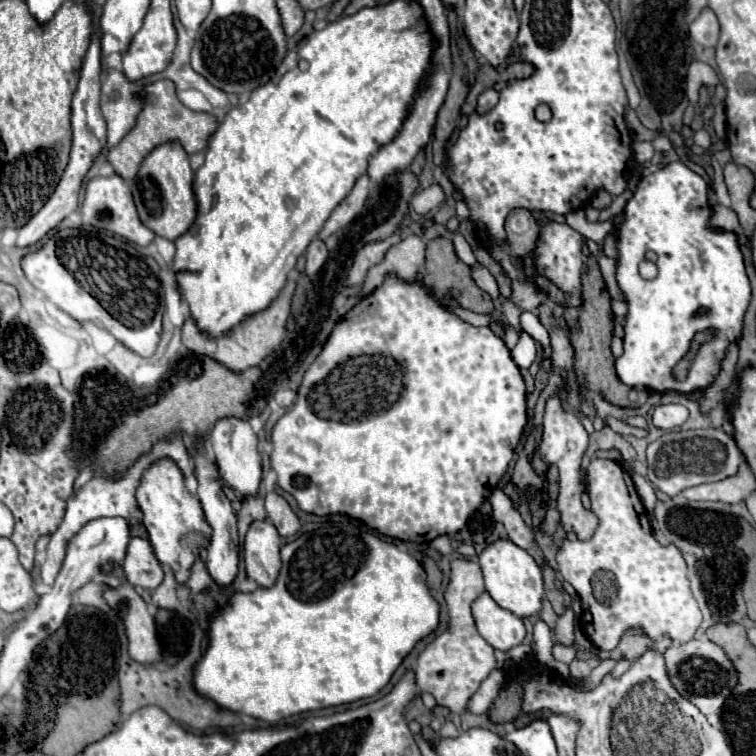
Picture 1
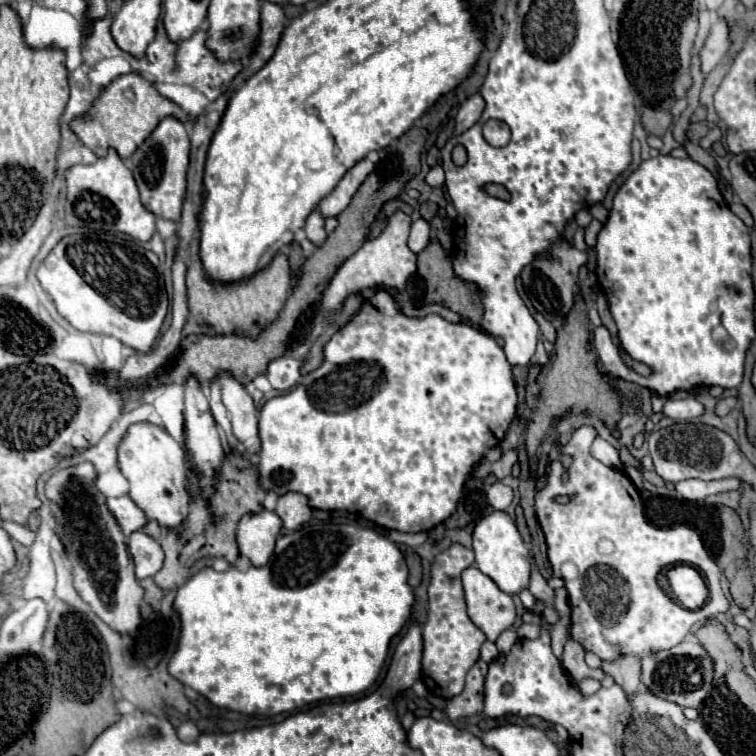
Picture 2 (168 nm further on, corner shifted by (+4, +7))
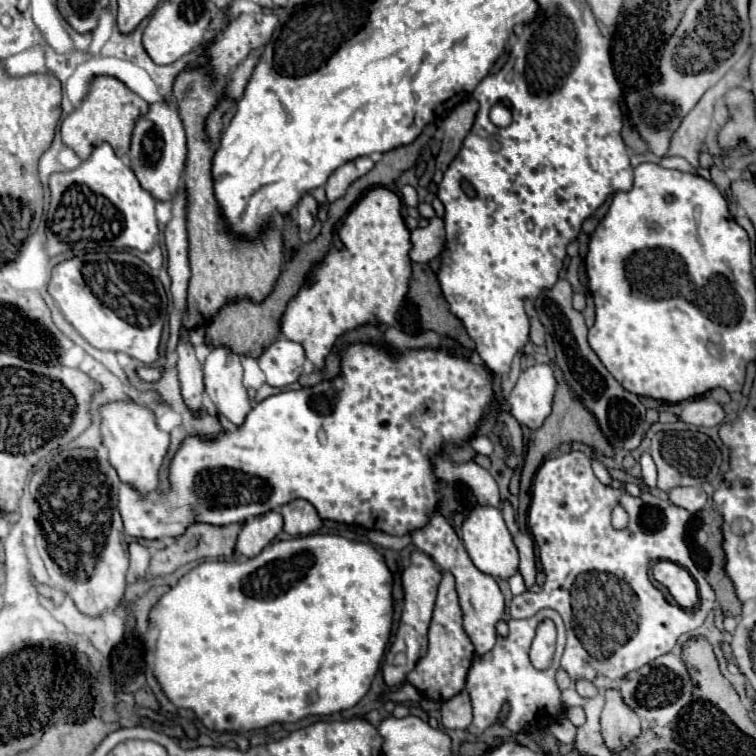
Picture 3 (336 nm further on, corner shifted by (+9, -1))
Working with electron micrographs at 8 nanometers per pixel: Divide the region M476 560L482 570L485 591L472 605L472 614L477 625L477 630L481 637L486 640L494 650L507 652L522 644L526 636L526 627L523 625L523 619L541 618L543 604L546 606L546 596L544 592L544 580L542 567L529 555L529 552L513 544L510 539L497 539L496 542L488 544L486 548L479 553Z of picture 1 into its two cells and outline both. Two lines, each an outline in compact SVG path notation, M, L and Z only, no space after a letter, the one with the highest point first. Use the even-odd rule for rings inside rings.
M497 539L479 553L476 560L482 570L485 591L503 610L515 614L519 619L541 618L543 604L546 606L542 567L529 552L513 544L510 539Z
M487 591L473 602L472 614L479 634L494 650L507 652L524 642L523 619L500 608Z

